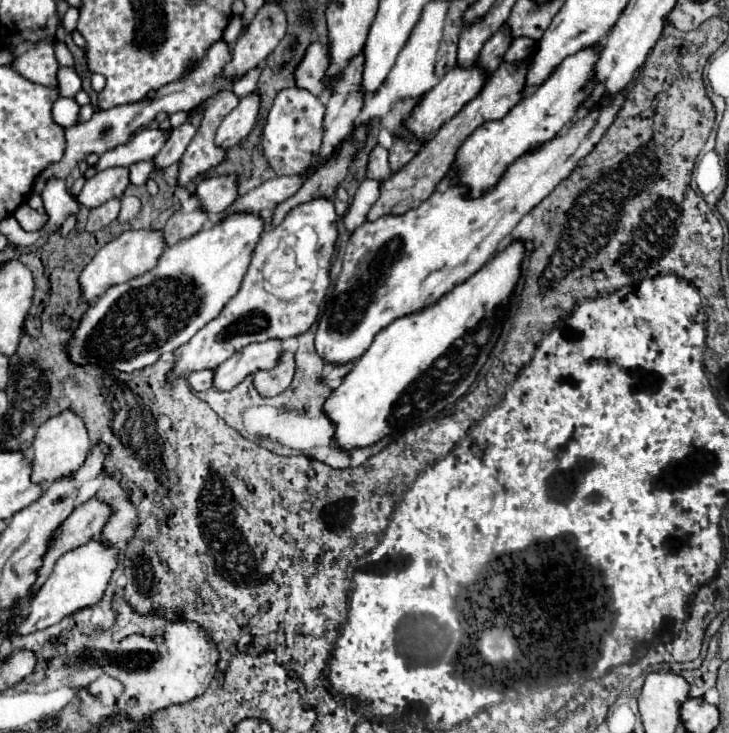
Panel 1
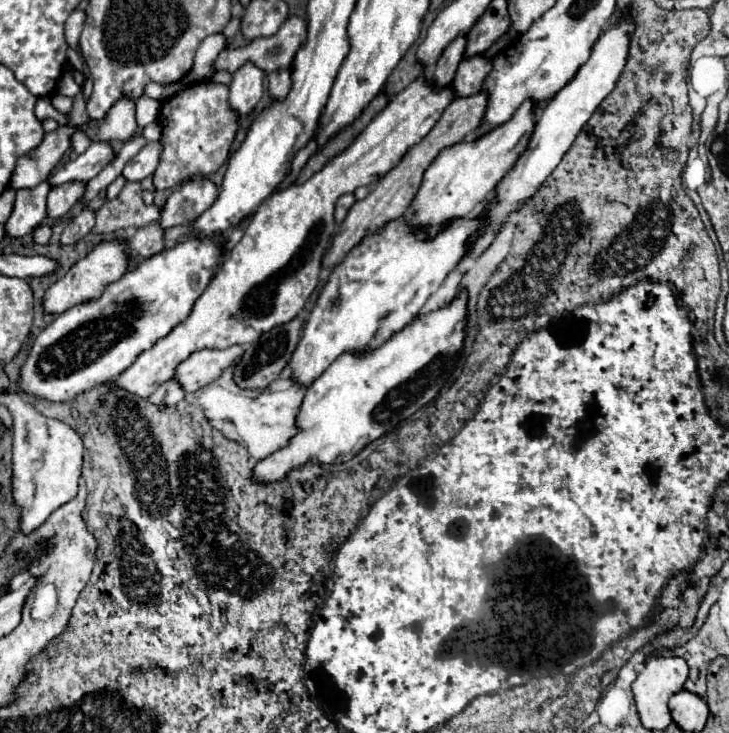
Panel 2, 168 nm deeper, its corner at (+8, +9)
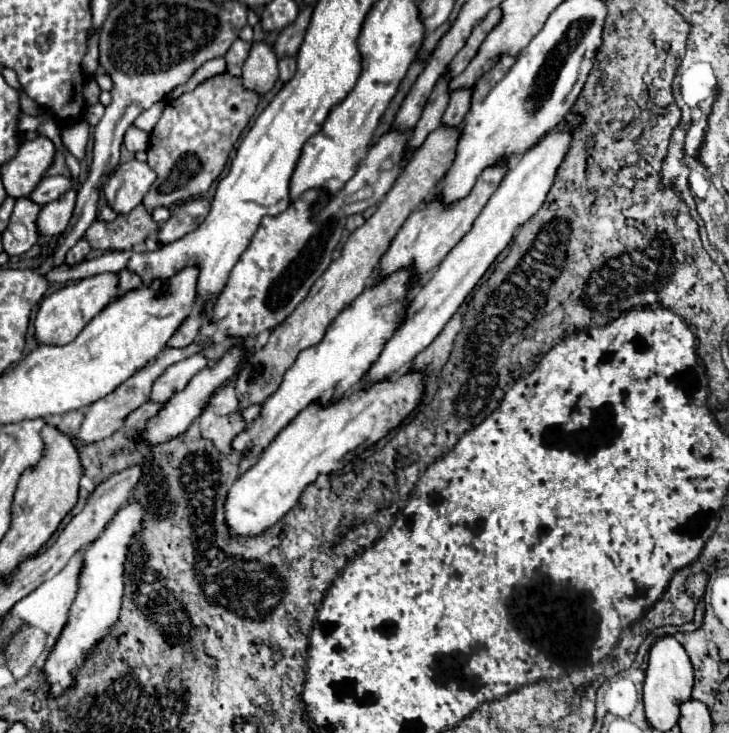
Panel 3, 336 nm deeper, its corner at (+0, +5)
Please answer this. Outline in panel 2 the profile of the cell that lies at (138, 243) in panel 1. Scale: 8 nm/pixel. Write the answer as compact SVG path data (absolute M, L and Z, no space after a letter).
M101 241L85 259L77 261L69 273L55 281L43 295L43 311L49 315L61 315L73 305L81 305L85 301L97 301L105 287L117 279L123 277L123 273L129 269L127 261L127 243L125 241Z

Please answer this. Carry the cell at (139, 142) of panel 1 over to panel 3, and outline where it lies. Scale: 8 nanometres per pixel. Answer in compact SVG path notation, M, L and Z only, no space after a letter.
M55 175L55 177L45 177L37 189L29 195L33 201L37 201L39 205L47 205L49 201L59 199L63 193L67 193L69 189L77 187L77 179L73 177L65 177L65 175Z

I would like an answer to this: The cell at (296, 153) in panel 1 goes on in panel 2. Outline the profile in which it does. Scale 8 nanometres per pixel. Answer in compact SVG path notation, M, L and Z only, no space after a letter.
M277 69L277 71L269 73L267 79L269 79L271 99L283 99L289 93L289 87L291 87L291 73L289 73L289 69Z

